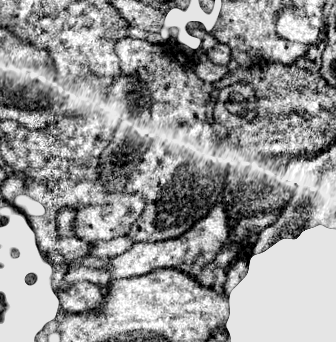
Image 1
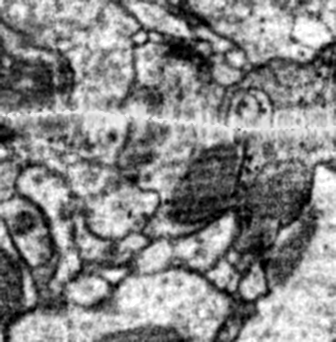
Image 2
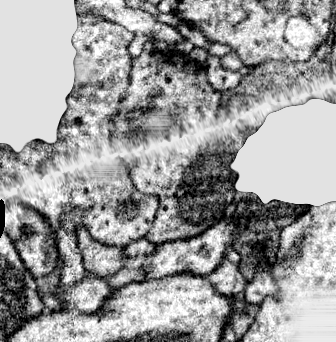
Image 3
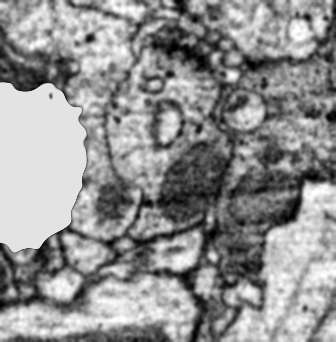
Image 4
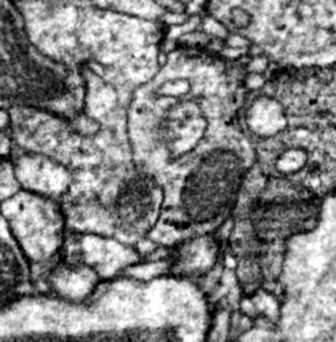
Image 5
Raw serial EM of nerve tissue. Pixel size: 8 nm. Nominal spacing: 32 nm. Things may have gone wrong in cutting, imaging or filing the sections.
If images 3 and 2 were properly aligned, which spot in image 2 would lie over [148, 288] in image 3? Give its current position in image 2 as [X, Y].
[143, 283]

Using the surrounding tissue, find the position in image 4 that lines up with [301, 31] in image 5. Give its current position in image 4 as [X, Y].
[276, 24]

